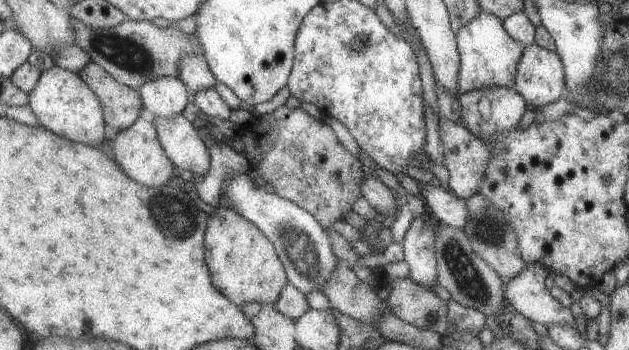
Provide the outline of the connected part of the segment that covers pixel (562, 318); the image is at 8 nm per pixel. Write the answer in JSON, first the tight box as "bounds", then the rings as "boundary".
{"bounds":[504,263,575,330],"boundary":[[[540,263],[525,265],[521,273],[504,283],[504,299],[525,319],[535,321],[547,328],[552,325],[567,325],[575,330],[575,315],[569,307],[563,307],[550,294],[544,281],[549,273]]]}

